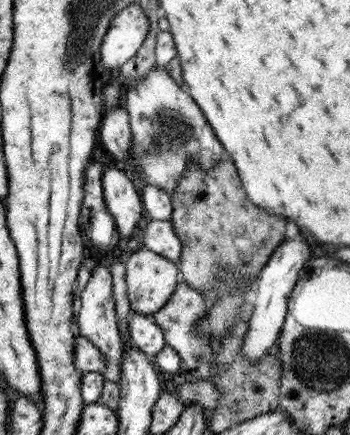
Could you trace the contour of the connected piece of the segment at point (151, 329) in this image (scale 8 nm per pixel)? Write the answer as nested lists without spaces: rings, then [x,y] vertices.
[[[131,313],[128,330],[132,344],[145,355],[157,355],[166,346],[162,328],[148,315]]]

